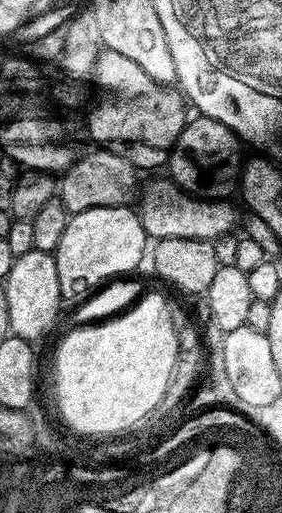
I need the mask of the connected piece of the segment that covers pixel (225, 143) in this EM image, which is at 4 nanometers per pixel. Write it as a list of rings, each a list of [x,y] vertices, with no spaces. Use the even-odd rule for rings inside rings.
[[[199,115],[198,120],[191,119],[180,138],[174,143],[168,161],[169,175],[183,192],[203,198],[218,198],[230,183],[240,176],[238,160],[239,137],[228,126],[210,116]]]

